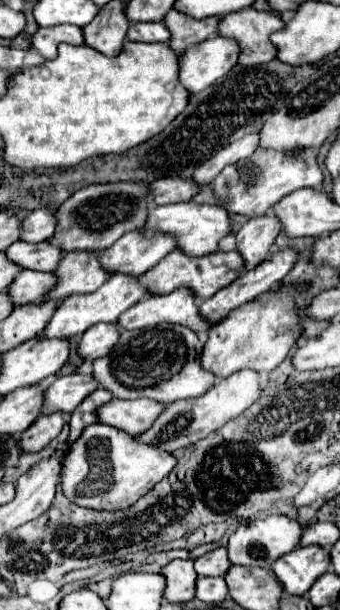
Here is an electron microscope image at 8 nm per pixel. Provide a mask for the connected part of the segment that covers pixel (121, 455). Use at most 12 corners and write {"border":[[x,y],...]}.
{"border":[[92,423],[62,457],[64,495],[126,509],[174,457]]}

